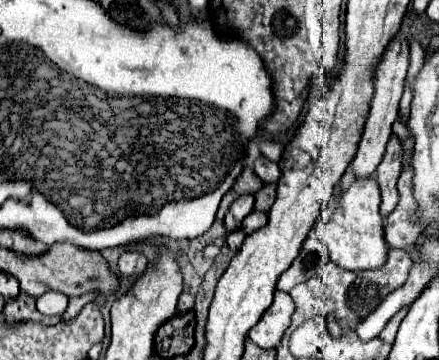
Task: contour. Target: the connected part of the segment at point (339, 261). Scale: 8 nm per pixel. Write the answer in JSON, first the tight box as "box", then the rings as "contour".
{"box":[315,179,387,271],"contour":[[[373,179],[355,181],[349,189],[345,189],[339,195],[337,209],[333,211],[331,219],[327,223],[317,221],[315,233],[323,241],[323,245],[329,249],[329,259],[347,271],[365,271],[365,269],[379,269],[385,265],[387,257],[387,241],[383,233],[383,217],[379,213],[379,185]]]}

